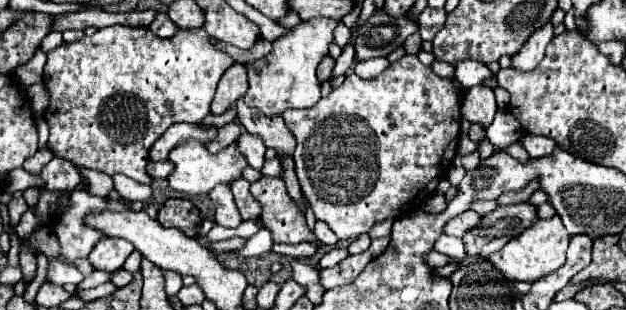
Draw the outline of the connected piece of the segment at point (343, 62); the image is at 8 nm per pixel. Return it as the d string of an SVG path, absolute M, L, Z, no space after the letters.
M347 43L343 47L343 53L339 55L337 63L335 63L335 69L333 69L333 75L341 75L341 73L347 73L347 69L355 63L355 51L353 51L353 45Z

